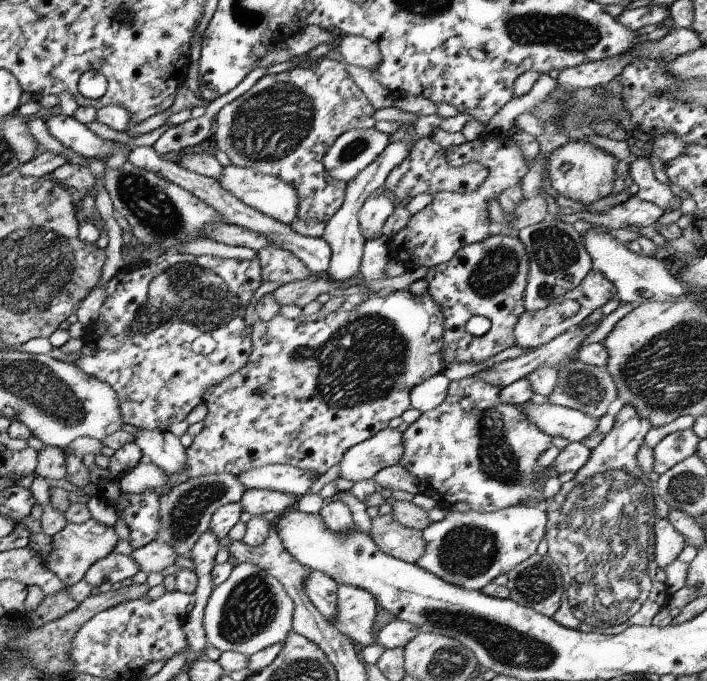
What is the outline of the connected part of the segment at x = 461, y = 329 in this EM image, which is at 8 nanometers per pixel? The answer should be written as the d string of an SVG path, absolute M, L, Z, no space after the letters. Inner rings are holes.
M493 232L478 243L469 243L458 248L453 256L437 267L432 268L425 276L427 293L441 309L443 321L443 346L440 355L443 364L449 362L481 362L497 352L514 346L513 327L523 313L523 295L528 276L528 256L523 243L517 237ZM473 315L485 316L490 320L490 328L478 337L465 331L465 322Z

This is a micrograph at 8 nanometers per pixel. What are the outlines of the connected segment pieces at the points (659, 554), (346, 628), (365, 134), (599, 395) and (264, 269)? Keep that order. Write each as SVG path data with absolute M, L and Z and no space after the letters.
M665 517L655 519L652 531L654 534L653 558L657 566L663 569L664 566L677 558L677 554L681 552L686 542Z
M338 585L335 608L334 615L328 618L330 625L341 631L357 648L378 644L371 636L377 606L370 592L351 585Z
M373 127L349 129L337 136L325 151L322 165L335 180L346 184L362 168L371 164L388 144L387 134Z
M579 360L560 366L556 371L557 382L546 396L549 403L585 413L598 420L606 413L607 406L617 398L613 379L603 367L588 365Z
M266 246L256 251L260 266L260 282L283 282L283 284L304 279L311 272L288 250Z

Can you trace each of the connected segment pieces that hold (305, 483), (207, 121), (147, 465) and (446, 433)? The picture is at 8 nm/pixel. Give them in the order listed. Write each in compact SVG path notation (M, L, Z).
M267 465L239 473L238 481L245 489L271 489L272 491L304 495L315 482L316 474L293 465Z
M260 66L250 70L241 82L221 94L215 100L212 100L204 109L204 113L194 119L188 119L181 124L172 125L167 128L157 138L152 147L157 154L167 154L167 152L180 153L183 148L191 148L197 146L199 142L211 137L213 130L213 116L225 104L235 100L238 96L246 92L258 81L264 74L266 66Z
M145 459L140 460L117 481L120 490L127 495L138 495L143 491L155 491L162 498L171 488L166 484L164 470Z
M474 376L451 381L444 400L432 411L422 412L401 433L403 452L398 463L416 478L417 492L430 496L436 506L447 512L490 513L519 505L524 498L537 498L543 502L543 485L536 480L539 472L535 471L535 464L539 454L551 445L551 437L526 420L525 410L529 402L523 405L503 404L498 399L500 390Z

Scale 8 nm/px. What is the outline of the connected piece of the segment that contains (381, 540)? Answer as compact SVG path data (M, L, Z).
M387 510L370 520L368 535L375 546L386 555L415 563L423 554L425 541L420 530L397 524Z

